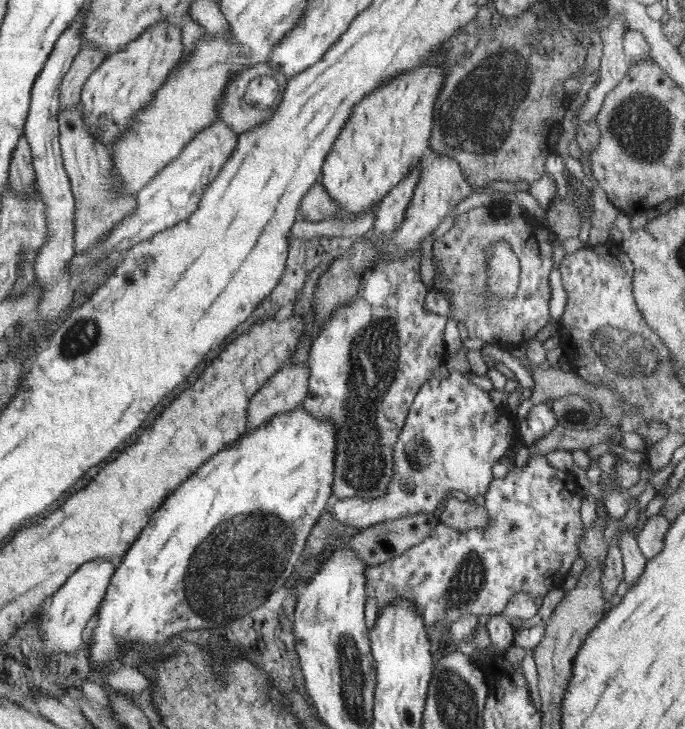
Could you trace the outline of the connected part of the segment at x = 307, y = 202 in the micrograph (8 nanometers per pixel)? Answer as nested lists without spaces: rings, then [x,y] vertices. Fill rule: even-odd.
[[[318,182],[310,191],[299,207],[300,218],[310,221],[320,221],[324,218],[336,217],[338,214],[338,201],[330,197],[326,187]]]

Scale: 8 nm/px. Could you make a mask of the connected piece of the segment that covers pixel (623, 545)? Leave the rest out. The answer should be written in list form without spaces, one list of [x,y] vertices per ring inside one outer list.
[[[620,529],[617,537],[620,541],[620,551],[622,551],[623,580],[628,588],[632,588],[636,580],[640,578],[640,574],[644,572],[648,559],[640,551],[637,538],[634,538],[634,532],[624,532]]]

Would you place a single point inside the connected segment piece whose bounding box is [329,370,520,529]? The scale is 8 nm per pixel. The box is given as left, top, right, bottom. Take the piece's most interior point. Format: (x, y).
(454, 434)

